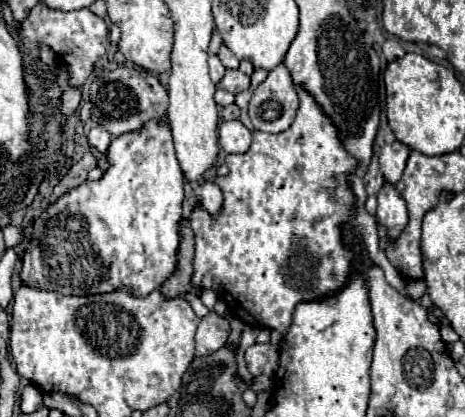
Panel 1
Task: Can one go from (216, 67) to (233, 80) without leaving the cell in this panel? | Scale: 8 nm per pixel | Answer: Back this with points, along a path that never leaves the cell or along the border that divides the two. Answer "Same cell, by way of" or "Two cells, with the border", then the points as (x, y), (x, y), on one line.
Two cells, with the border (215, 84), (219, 83), (222, 80), (222, 77), (224, 77), (227, 70)

